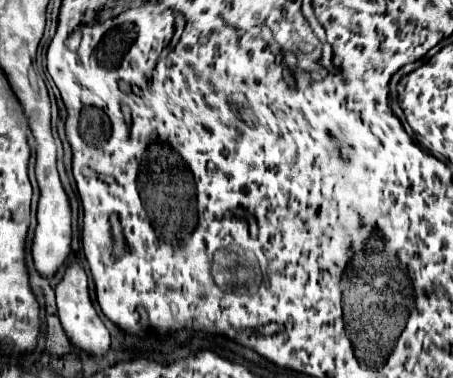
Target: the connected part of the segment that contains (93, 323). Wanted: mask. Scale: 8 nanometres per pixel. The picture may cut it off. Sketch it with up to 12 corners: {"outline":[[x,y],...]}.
{"outline":[[71,264],[57,284],[59,320],[71,344],[105,356],[111,336]]}

